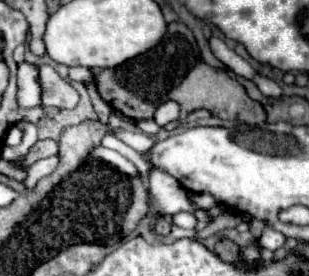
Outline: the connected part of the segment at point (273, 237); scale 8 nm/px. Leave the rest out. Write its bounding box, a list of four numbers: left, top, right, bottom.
[258,228,286,250]

